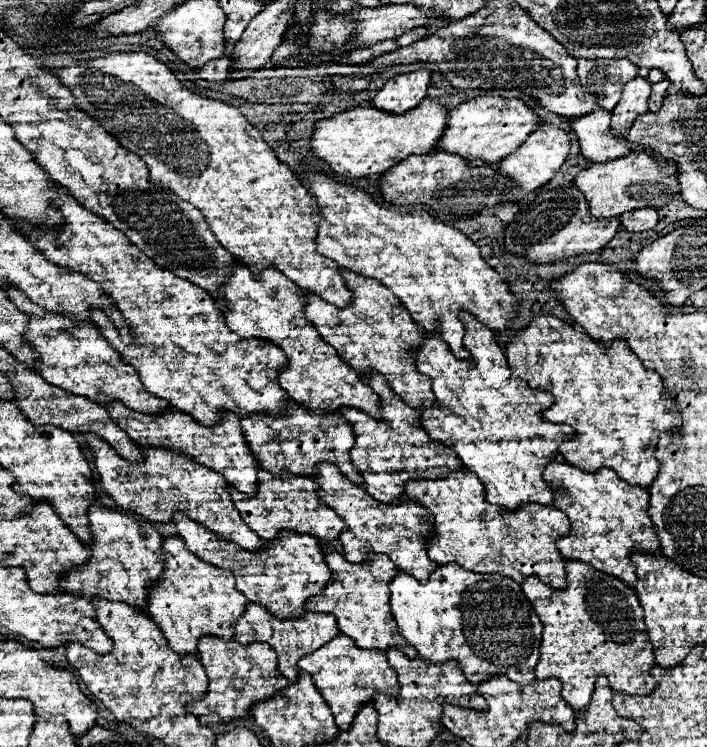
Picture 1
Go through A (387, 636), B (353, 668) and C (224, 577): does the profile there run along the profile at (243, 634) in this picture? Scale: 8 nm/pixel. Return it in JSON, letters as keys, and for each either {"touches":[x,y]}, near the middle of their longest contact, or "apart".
{"A":{"touches":[327,613]},"B":{"touches":[314,651]},"C":{"touches":[237,620]}}

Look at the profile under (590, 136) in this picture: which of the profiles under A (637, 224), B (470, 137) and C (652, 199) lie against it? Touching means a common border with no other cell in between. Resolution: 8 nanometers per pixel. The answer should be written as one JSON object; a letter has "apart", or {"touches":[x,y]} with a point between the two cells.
{"A":"apart","B":"apart","C":{"touches":[612,159]}}

